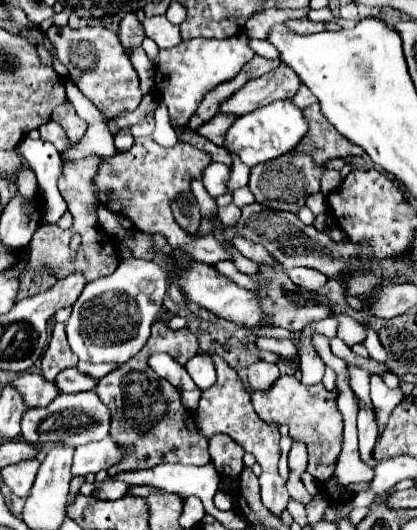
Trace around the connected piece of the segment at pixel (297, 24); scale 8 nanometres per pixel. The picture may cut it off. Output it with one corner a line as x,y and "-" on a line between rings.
291,19
291,21
285,21
285,25
299,35
311,35
311,33
321,33
321,31
339,31
341,29
337,23
315,23
311,19

